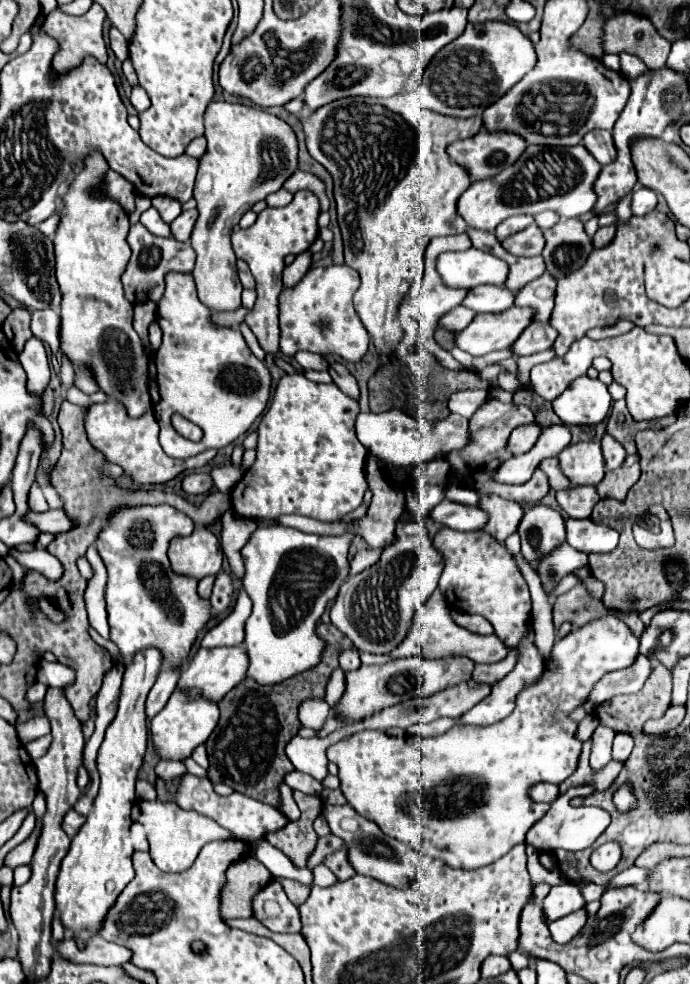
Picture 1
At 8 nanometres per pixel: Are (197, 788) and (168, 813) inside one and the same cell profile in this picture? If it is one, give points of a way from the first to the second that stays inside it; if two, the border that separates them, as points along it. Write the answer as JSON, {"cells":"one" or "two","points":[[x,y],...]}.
{"cells":"two","points":[[157,799],[165,803],[172,801],[177,804],[177,807],[207,816],[209,819],[217,822],[222,828],[232,832],[234,839]]}

